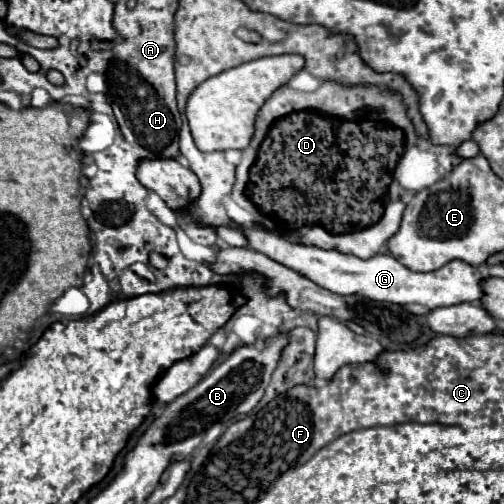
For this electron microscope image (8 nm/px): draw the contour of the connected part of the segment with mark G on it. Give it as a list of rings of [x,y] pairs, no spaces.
[[[242,229],[244,235],[250,239],[250,247],[272,257],[274,261],[280,261],[282,265],[288,265],[290,269],[296,269],[304,273],[308,279],[318,283],[320,287],[338,293],[338,295],[362,295],[374,301],[386,301],[386,303],[398,303],[398,305],[408,305],[408,303],[420,303],[430,309],[438,307],[448,307],[448,305],[458,305],[458,303],[472,303],[480,301],[484,297],[482,283],[490,277],[478,267],[472,267],[464,261],[450,261],[438,271],[430,273],[418,273],[408,267],[404,267],[398,259],[392,255],[374,255],[370,259],[360,259],[354,255],[346,255],[340,251],[326,251],[318,247],[306,247],[296,243],[296,235],[290,235],[288,241],[284,241],[280,235],[272,231],[252,231],[252,229]]]

